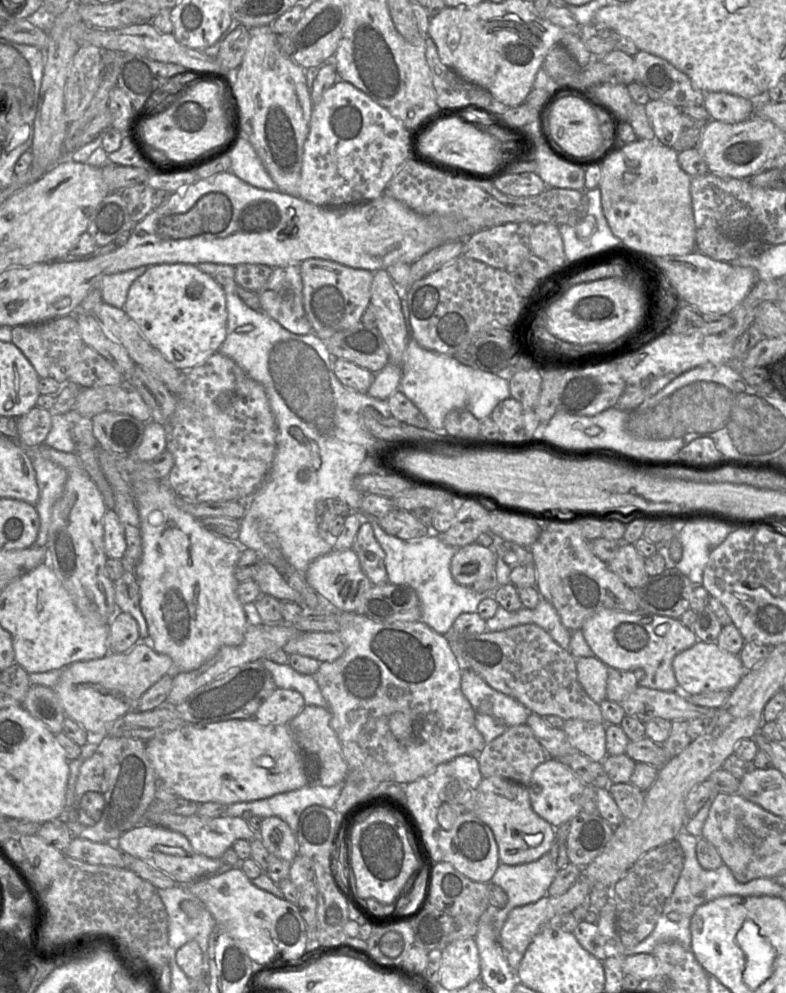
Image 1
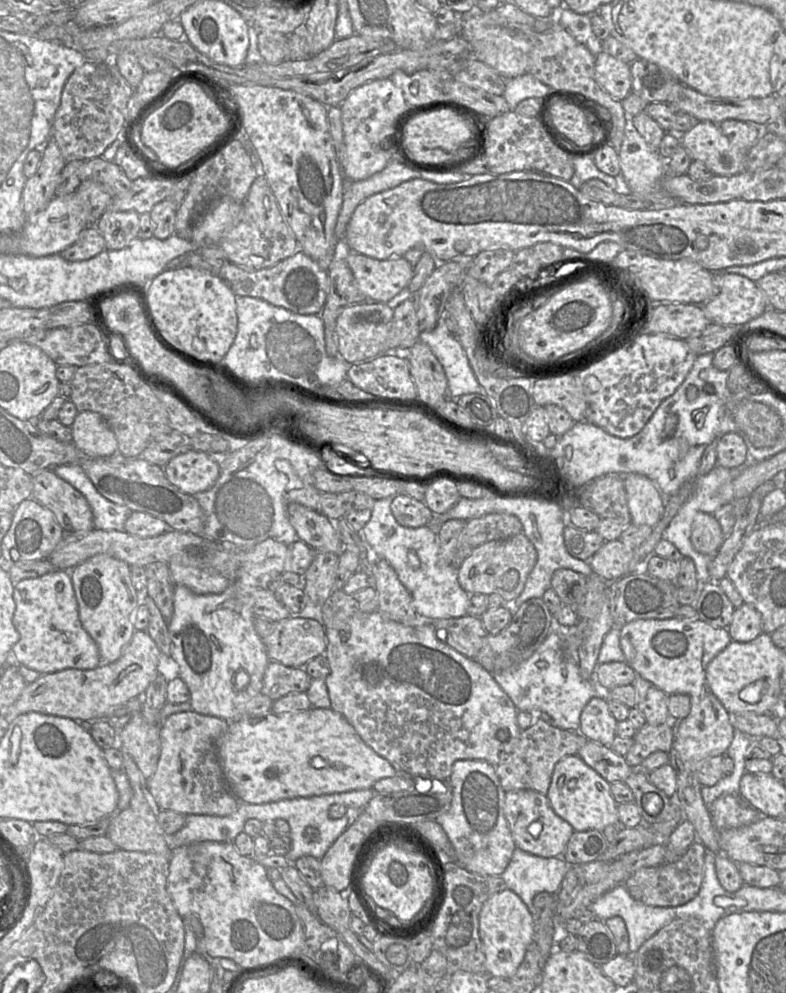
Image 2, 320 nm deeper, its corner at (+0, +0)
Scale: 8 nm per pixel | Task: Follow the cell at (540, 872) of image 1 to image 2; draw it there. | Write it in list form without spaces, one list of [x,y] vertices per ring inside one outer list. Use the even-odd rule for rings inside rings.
[[[516,847],[506,870],[500,877],[505,881],[507,889],[515,892],[525,903],[534,918],[535,925],[535,919],[537,919],[541,913],[541,909],[536,908],[533,904],[535,895],[541,892],[557,894],[564,876],[571,867],[572,865],[566,862],[563,856],[544,858]]]

